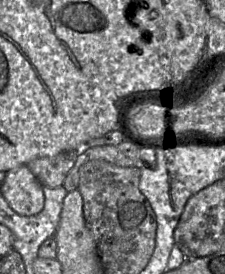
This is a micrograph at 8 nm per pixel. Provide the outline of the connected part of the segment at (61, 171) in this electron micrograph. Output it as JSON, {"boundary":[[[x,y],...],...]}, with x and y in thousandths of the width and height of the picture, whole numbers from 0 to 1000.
{"boundary":[[[356,547],[280,551],[231,573],[182,573],[116,599],[187,679],[253,686],[338,591]]]}

